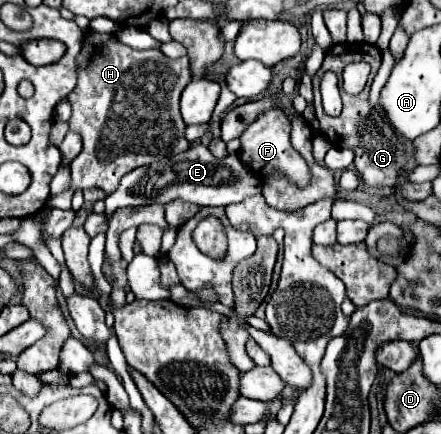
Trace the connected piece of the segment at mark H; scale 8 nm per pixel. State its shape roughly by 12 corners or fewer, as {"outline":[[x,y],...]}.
{"outline":[[88,33],[70,129],[70,187],[112,193],[182,153],[188,59]]}

